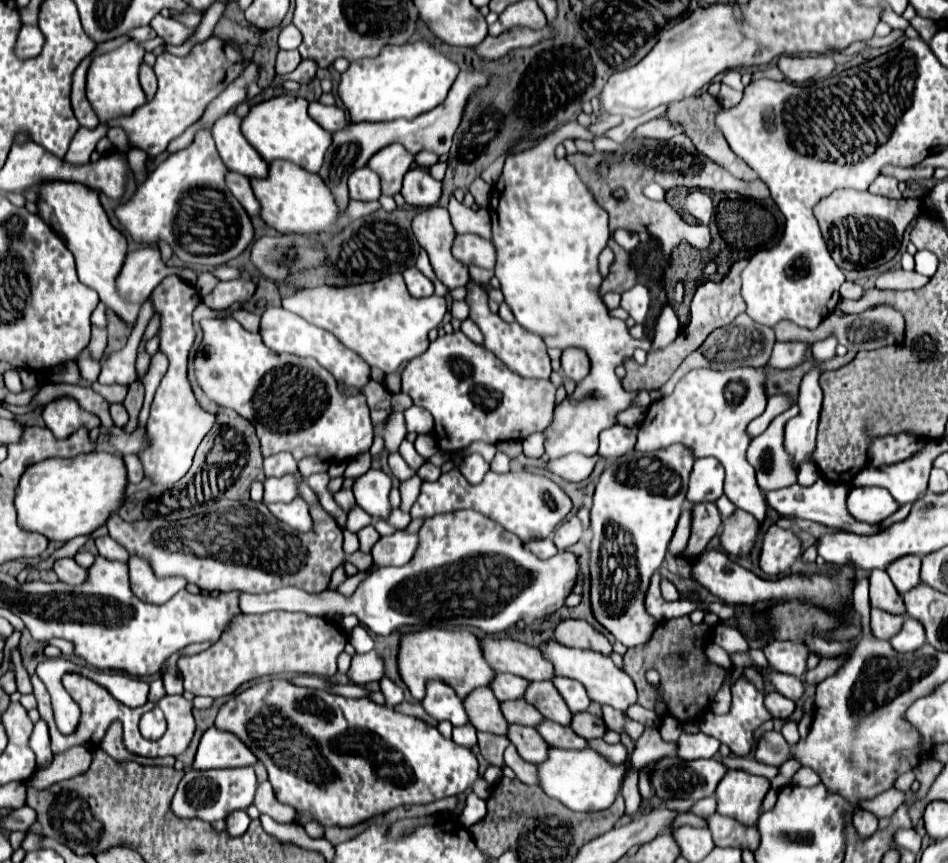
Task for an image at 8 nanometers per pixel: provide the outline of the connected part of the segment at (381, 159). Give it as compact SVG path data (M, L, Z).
M390 144L390 146L378 150L370 158L368 168L380 176L382 194L394 196L400 192L402 178L410 170L412 162L414 162L414 156L408 150L404 150L404 146Z

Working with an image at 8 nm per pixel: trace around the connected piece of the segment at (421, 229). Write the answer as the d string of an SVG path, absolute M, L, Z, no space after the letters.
M438 204L430 206L428 210L414 216L412 230L420 246L428 252L436 278L450 290L466 286L470 280L468 268L450 254L456 232L450 222L448 210L444 210L444 206Z

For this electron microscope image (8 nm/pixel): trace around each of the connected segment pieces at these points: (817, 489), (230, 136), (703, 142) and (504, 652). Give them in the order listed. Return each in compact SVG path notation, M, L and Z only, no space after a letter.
M820 478L816 484L804 488L800 484L792 484L784 490L770 490L766 494L766 502L770 508L774 508L778 514L788 514L788 516L796 516L796 518L804 518L804 520L812 520L812 522L820 522L824 526L830 526L830 528L838 528L838 530L848 530L848 532L856 532L856 534L872 534L872 528L876 526L870 526L870 524L864 524L864 522L856 522L856 518L852 518L852 514L846 512L846 498L848 495L848 489L843 484L834 484L826 478Z
M224 114L218 118L212 126L212 138L228 170L248 178L264 178L268 174L268 162L264 162L264 158L242 136L240 118L236 114Z
M704 92L700 94L700 96L683 99L676 102L676 104L672 104L672 108L668 108L670 118L672 118L674 122L682 122L682 124L684 124L684 134L692 138L692 142L696 144L696 148L698 148L702 154L706 154L710 160L714 160L716 164L720 164L720 166L724 166L726 170L730 170L736 178L740 178L740 180L754 180L754 178L756 178L756 172L754 172L742 158L738 158L738 156L730 150L724 134L714 126L714 114L716 114L716 110L720 110L720 104L718 104L716 98L712 98L708 92Z
M480 638L484 646L484 660L492 666L494 672L510 672L520 678L532 680L552 680L554 668L540 654L538 648L512 638Z

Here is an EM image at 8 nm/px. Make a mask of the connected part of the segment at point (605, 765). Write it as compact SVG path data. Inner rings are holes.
M550 748L544 764L538 764L540 788L550 796L560 800L574 812L594 812L608 808L616 794L620 792L620 782L624 776L624 764L610 764L596 750L556 750Z

